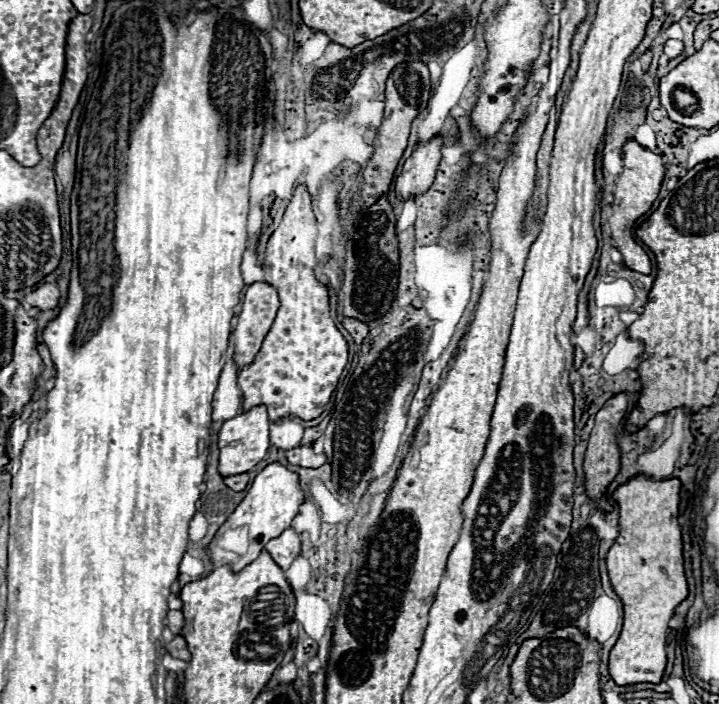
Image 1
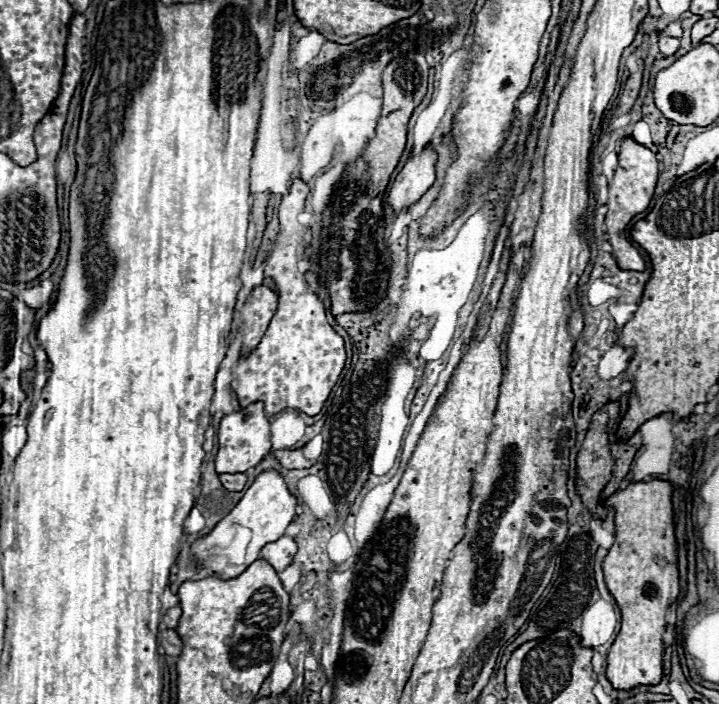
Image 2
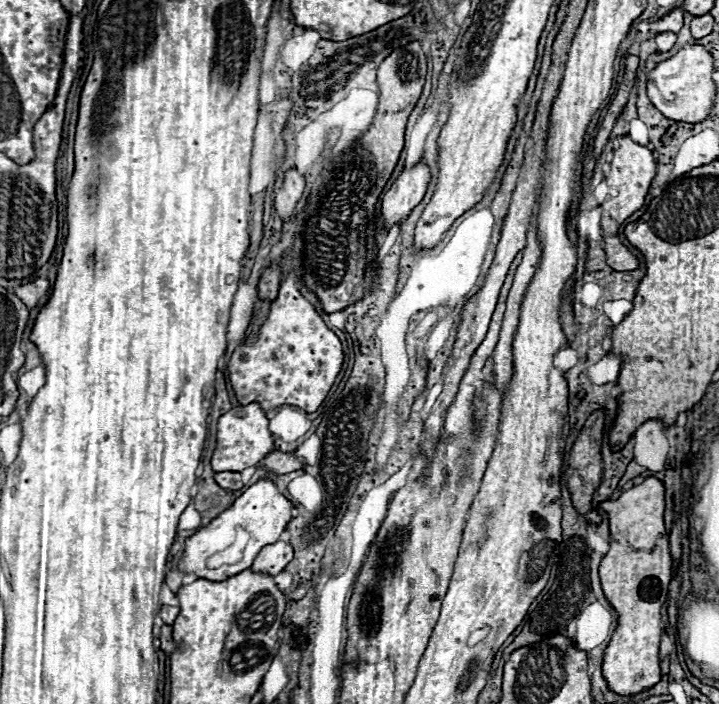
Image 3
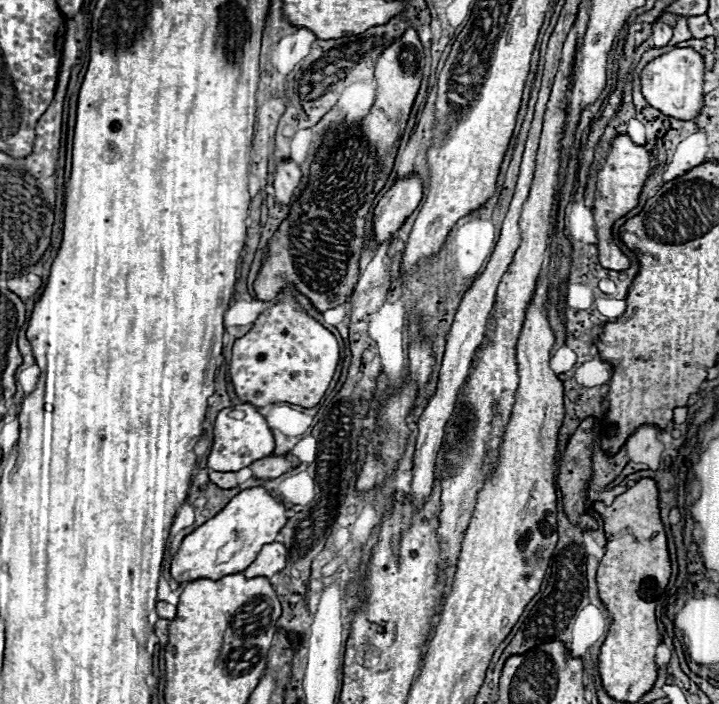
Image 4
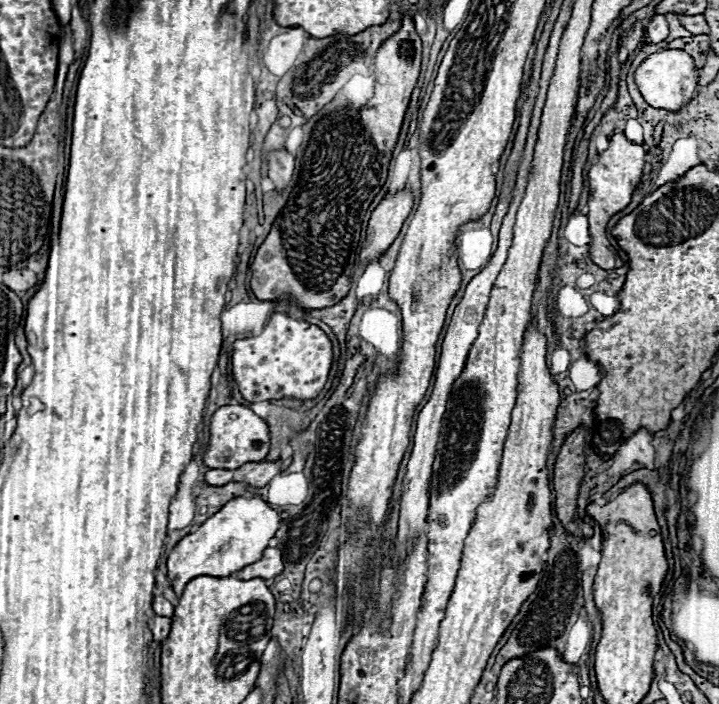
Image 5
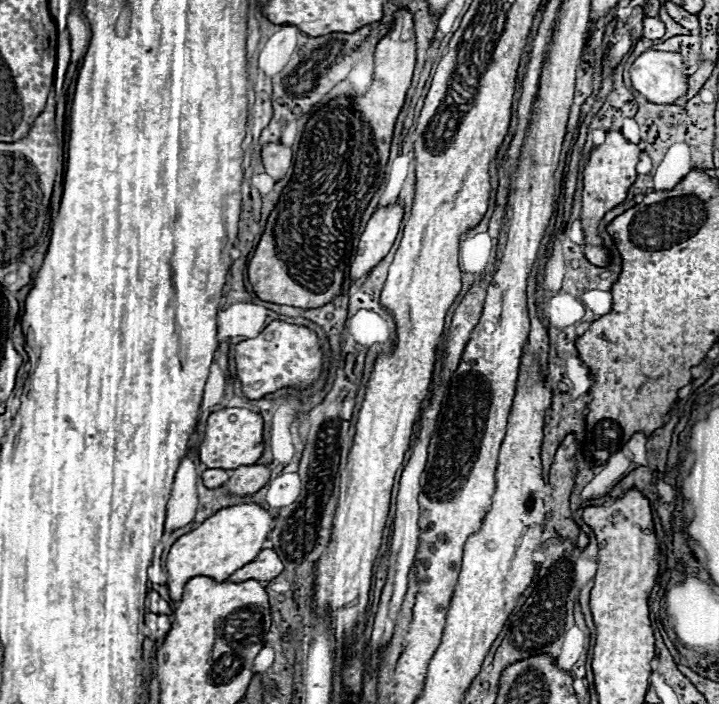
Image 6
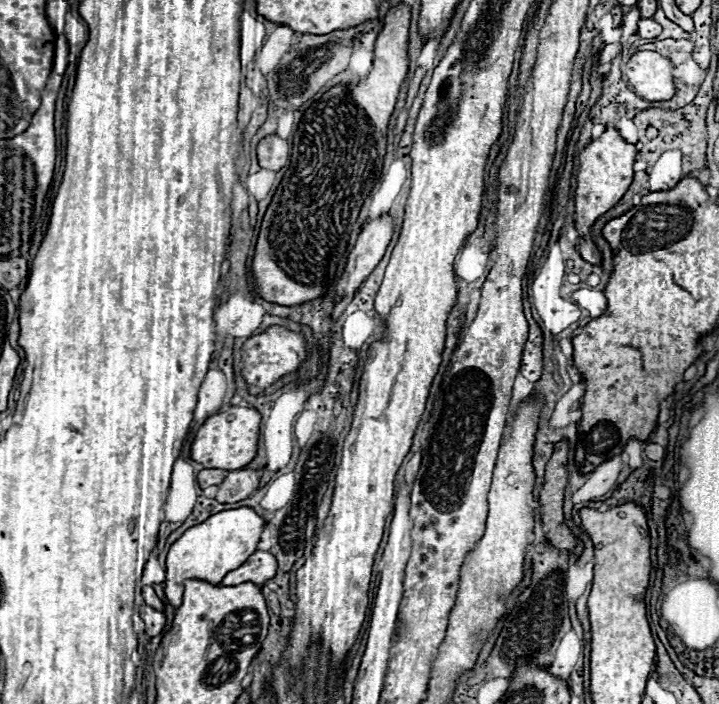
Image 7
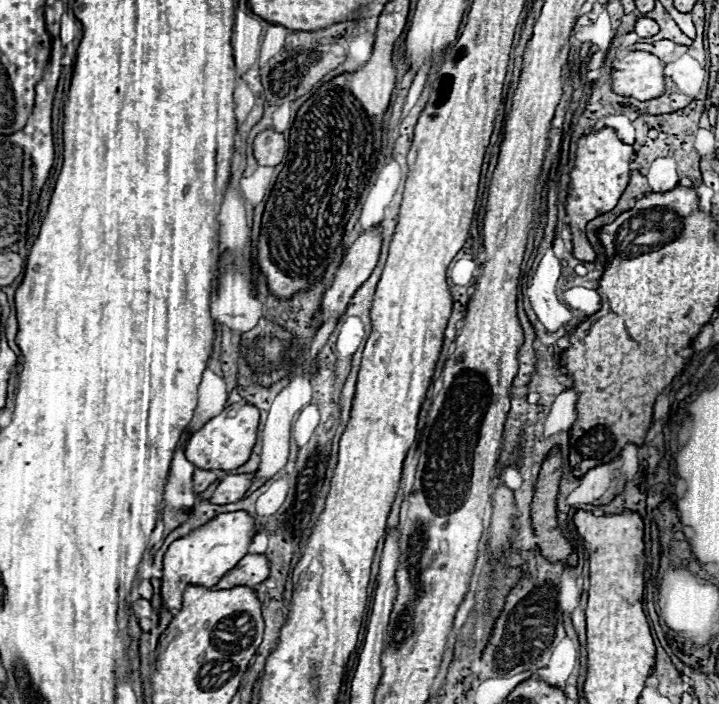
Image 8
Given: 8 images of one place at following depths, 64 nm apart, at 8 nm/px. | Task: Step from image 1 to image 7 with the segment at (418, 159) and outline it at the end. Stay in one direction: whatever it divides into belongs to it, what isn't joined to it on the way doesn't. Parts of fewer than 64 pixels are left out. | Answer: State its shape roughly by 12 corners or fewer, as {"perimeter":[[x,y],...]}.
{"perimeter":[[390,214],[362,228],[336,284],[336,300],[354,294],[382,260],[394,234]]}

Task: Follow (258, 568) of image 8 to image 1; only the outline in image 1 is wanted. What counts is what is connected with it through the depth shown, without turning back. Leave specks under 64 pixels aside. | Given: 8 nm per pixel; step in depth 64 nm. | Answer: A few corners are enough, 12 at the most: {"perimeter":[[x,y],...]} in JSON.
{"perimeter":[[294,528],[266,544],[282,570],[298,558],[302,546]]}

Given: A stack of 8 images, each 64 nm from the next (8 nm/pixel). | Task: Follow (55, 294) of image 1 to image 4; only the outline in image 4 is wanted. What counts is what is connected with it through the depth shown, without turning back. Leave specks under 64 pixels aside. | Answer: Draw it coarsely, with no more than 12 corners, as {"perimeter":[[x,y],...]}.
{"perimeter":[[36,274],[8,280],[8,288],[26,302],[40,294]]}

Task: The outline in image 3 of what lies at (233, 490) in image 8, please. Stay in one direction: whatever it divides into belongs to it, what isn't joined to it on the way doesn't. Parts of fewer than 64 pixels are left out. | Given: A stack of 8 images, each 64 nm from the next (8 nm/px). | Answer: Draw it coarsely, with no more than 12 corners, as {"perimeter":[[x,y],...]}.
{"perimeter":[[272,450],[258,466],[286,474],[306,464],[294,452]]}

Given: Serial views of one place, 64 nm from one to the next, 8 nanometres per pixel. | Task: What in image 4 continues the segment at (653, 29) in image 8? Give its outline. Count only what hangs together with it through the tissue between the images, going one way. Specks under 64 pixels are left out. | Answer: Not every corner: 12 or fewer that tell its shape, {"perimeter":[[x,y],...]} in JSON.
{"perimeter":[[656,24],[652,38],[658,48],[672,40],[672,28]]}

